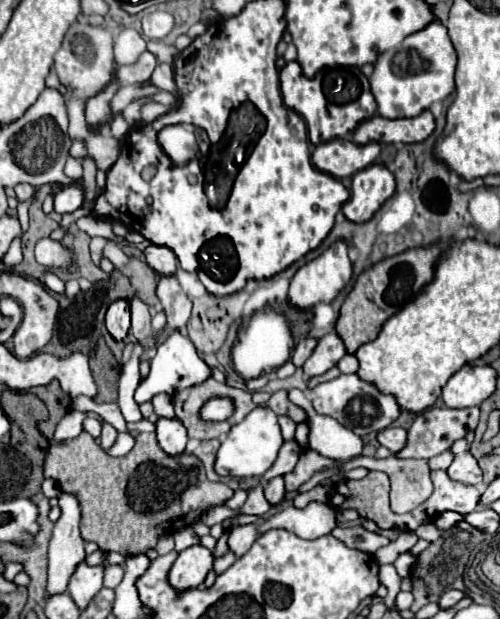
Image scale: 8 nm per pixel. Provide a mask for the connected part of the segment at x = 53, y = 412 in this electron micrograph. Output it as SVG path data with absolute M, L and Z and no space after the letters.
M53 380L45 387L35 387L35 389L31 389L31 393L39 397L47 407L48 419L39 422L38 428L47 439L51 439L59 419L71 411L71 397L61 389L57 380Z

